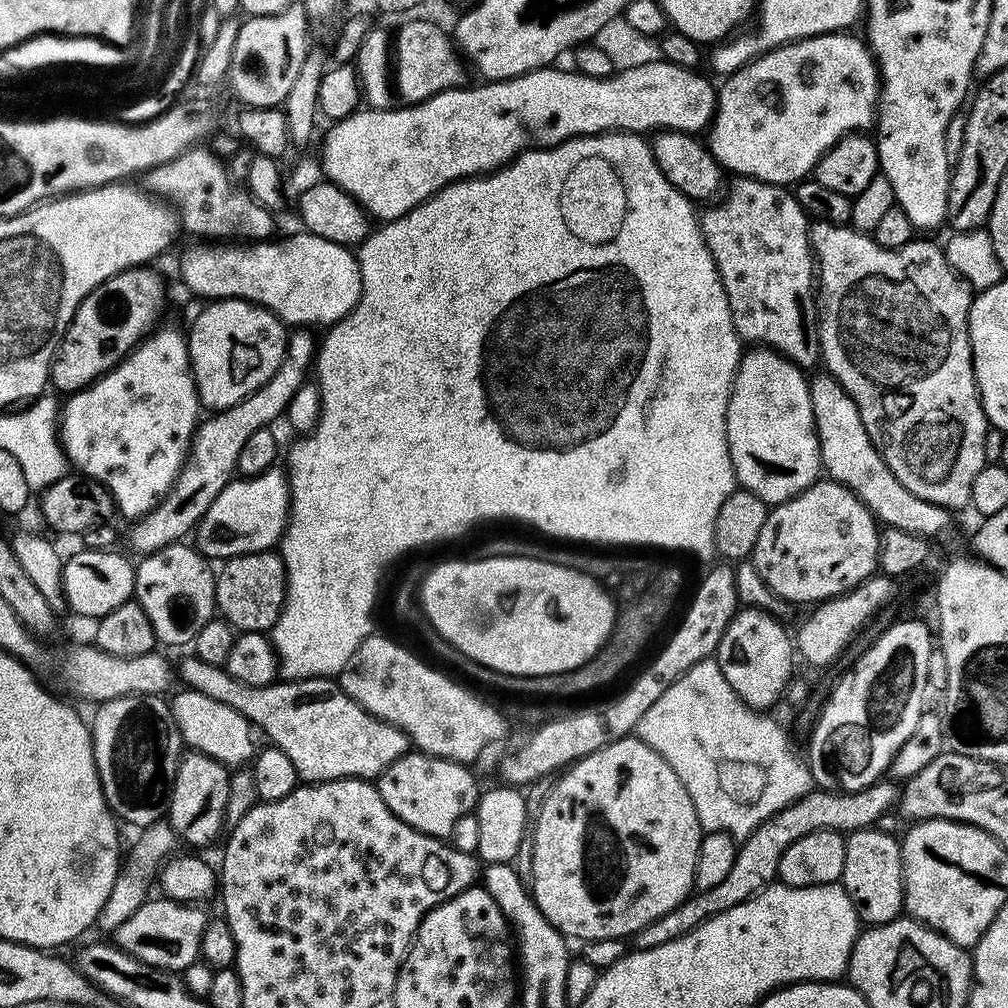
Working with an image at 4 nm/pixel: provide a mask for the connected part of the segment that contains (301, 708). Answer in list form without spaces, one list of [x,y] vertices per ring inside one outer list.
[[[188,654],[180,660],[180,668],[178,664],[178,680],[180,680],[185,689],[197,692],[198,694],[206,694],[206,698],[214,698],[214,702],[222,702],[225,706],[230,706],[230,710],[238,710],[247,718],[249,724],[260,728],[269,736],[271,743],[278,750],[282,750],[282,754],[286,754],[286,758],[290,758],[290,762],[294,762],[294,770],[299,774],[301,781],[319,782],[322,780],[367,780],[375,781],[392,763],[400,756],[405,756],[410,751],[410,741],[406,733],[401,728],[395,728],[393,724],[388,724],[384,720],[380,720],[377,716],[371,716],[369,712],[358,702],[354,702],[351,698],[340,689],[339,683],[332,678],[317,678],[314,680],[284,680],[274,684],[267,684],[259,688],[258,686],[246,686],[242,682],[238,682],[238,678],[234,678],[228,673],[227,668],[218,666],[210,666],[210,662],[202,662],[202,658],[198,658],[195,654]]]

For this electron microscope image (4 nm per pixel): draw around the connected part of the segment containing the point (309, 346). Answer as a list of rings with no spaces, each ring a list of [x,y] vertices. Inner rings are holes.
[[[296,330],[289,335],[278,370],[261,388],[250,393],[240,404],[205,415],[197,424],[188,456],[184,459],[176,481],[160,499],[160,503],[129,527],[132,529],[128,532],[128,544],[134,551],[147,554],[162,550],[183,541],[187,537],[184,535],[187,532],[189,535],[200,523],[206,510],[210,510],[210,502],[214,502],[214,498],[218,498],[229,480],[233,479],[242,446],[246,446],[246,442],[250,442],[258,430],[275,425],[275,420],[287,413],[290,398],[294,398],[294,394],[298,394],[298,390],[309,379],[318,355],[318,340],[308,332],[311,331]]]

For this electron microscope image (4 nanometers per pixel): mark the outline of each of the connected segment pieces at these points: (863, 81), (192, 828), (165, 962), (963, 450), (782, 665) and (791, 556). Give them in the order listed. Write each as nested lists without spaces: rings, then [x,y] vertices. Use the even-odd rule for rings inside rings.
[[[835,31],[830,32],[827,35],[818,35],[811,36],[808,39],[795,40],[792,43],[783,44],[780,48],[775,48],[771,52],[765,53],[763,56],[757,56],[755,60],[749,61],[747,65],[737,70],[737,72],[729,75],[724,85],[719,85],[717,94],[716,94],[716,113],[712,115],[712,122],[710,127],[706,132],[706,143],[708,145],[708,149],[712,151],[712,156],[716,161],[720,163],[721,168],[724,169],[725,173],[735,174],[736,176],[749,176],[750,178],[754,178],[755,180],[761,180],[762,182],[766,182],[767,184],[779,184],[781,186],[792,186],[797,182],[805,179],[815,169],[816,164],[821,160],[822,157],[829,152],[829,150],[838,143],[843,136],[848,136],[852,132],[864,132],[865,130],[871,129],[873,127],[875,118],[876,118],[876,110],[878,107],[878,101],[880,98],[880,71],[876,69],[876,59],[872,56],[872,50],[868,47],[867,43],[863,39],[860,40],[856,36],[848,36],[852,34],[845,34],[843,31]]]
[[[191,750],[181,755],[180,765],[172,783],[172,792],[168,796],[166,820],[183,843],[185,840],[186,843],[193,844],[193,846],[188,845],[193,849],[204,850],[200,848],[214,843],[216,839],[217,841],[221,839],[226,828],[229,783],[230,772],[222,762]]]
[[[163,898],[152,899],[145,899],[144,904],[138,906],[138,910],[134,910],[134,914],[130,914],[130,918],[126,918],[126,922],[122,922],[116,927],[114,943],[117,948],[134,958],[138,958],[138,962],[142,962],[146,966],[154,966],[167,972],[183,974],[186,966],[190,966],[194,961],[200,959],[202,930],[206,930],[210,919],[209,913],[204,913],[203,907],[194,904],[180,904],[177,900]]]
[[[825,220],[815,221],[810,235],[818,269],[815,302],[823,367],[854,398],[866,434],[890,466],[890,474],[910,494],[949,510],[967,509],[974,478],[986,463],[984,447],[990,433],[976,388],[968,333],[973,288],[956,275],[939,243],[914,238],[898,250],[886,250],[867,232]]]
[[[741,607],[726,626],[722,642],[714,653],[717,666],[738,698],[757,710],[771,709],[768,707],[779,696],[785,695],[793,679],[794,640],[789,629],[787,632],[776,620],[779,619],[773,613],[765,612],[762,608]]]
[[[820,478],[793,500],[769,511],[750,563],[781,600],[815,606],[873,576],[880,562],[881,535],[876,517],[846,485]]]

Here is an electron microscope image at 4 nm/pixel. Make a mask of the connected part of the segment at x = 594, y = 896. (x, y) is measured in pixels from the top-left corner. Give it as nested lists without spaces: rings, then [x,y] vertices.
[[[635,735],[624,736],[563,769],[549,790],[547,798],[542,802],[538,830],[534,837],[533,884],[530,887],[532,897],[542,914],[559,932],[563,932],[565,937],[577,936],[580,942],[598,938],[630,938],[638,930],[642,930],[642,926],[654,922],[654,918],[662,918],[662,914],[674,910],[674,906],[688,899],[694,888],[694,870],[698,862],[701,835],[702,829],[698,822],[698,814],[694,810],[694,802],[690,794],[686,794],[686,786],[682,786],[678,774],[674,774],[668,761],[661,758],[646,741]]]

